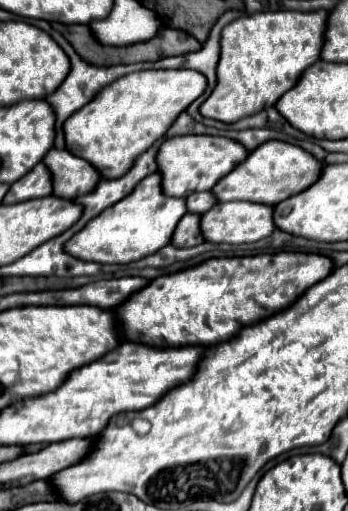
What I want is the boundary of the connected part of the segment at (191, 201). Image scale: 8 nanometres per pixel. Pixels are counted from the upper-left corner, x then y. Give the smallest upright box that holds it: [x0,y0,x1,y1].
[188,193,218,213]

